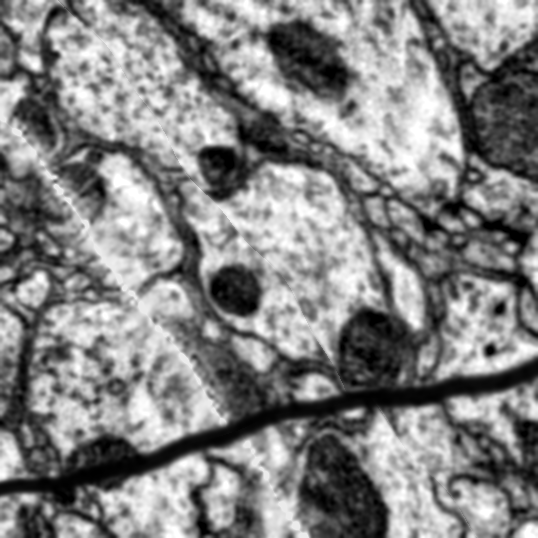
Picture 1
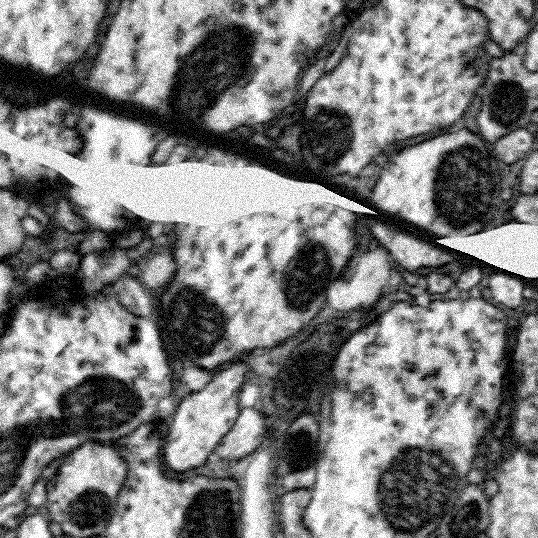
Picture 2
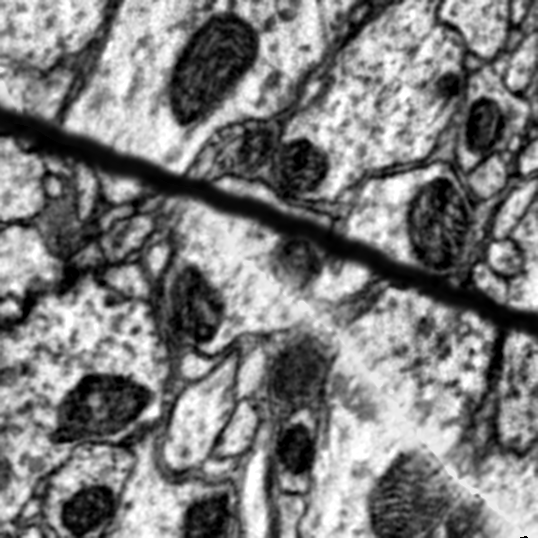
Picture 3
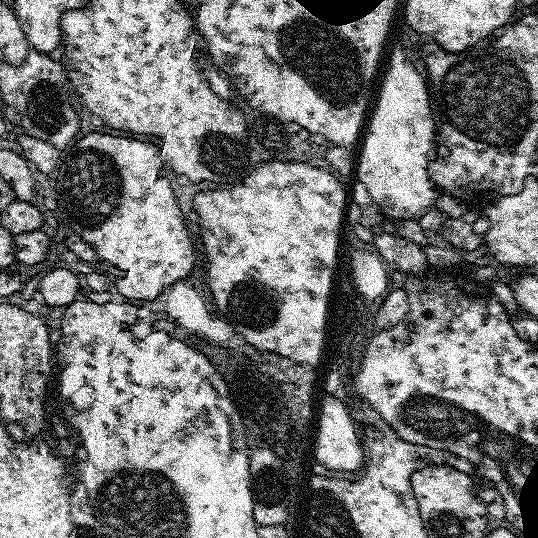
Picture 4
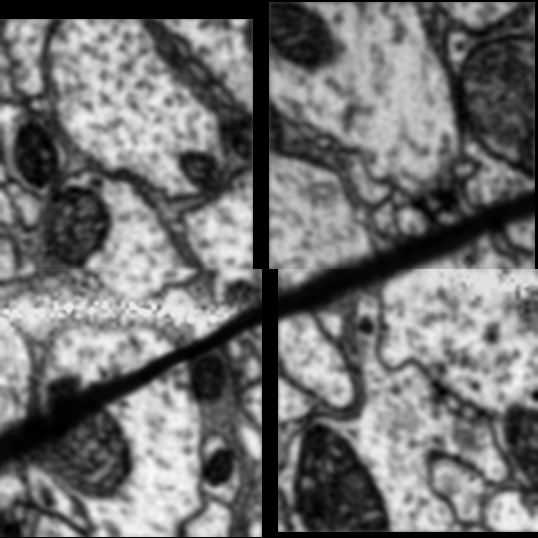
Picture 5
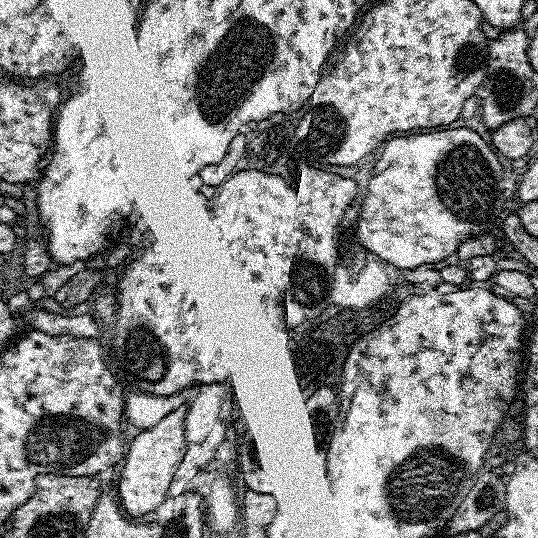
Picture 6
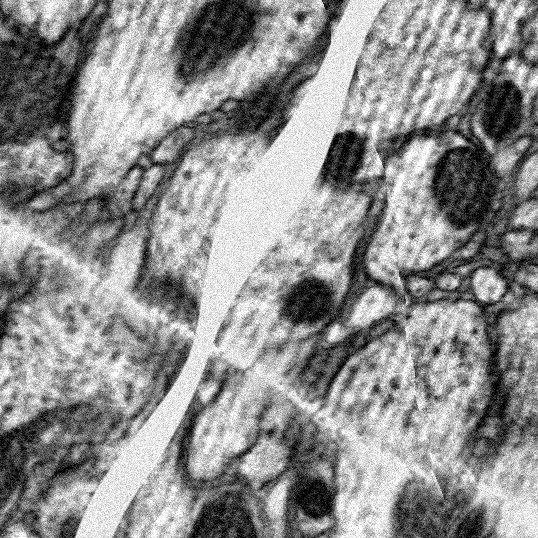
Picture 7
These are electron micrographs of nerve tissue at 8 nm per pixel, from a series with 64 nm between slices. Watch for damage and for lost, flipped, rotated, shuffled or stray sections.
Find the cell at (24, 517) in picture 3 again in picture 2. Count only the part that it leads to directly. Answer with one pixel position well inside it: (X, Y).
(38, 498)

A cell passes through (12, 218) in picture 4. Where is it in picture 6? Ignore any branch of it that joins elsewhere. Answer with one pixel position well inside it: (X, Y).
(537, 221)

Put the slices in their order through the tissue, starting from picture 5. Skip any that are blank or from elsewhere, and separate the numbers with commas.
5, 1, 7, 4, 2, 3, 6

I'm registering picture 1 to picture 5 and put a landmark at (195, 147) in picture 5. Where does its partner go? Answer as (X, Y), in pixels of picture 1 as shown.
(210, 142)

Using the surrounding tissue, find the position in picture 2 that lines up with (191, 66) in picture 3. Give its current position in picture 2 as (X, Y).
(182, 87)

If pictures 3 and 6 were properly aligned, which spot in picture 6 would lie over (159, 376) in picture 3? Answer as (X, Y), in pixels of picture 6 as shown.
(115, 414)

